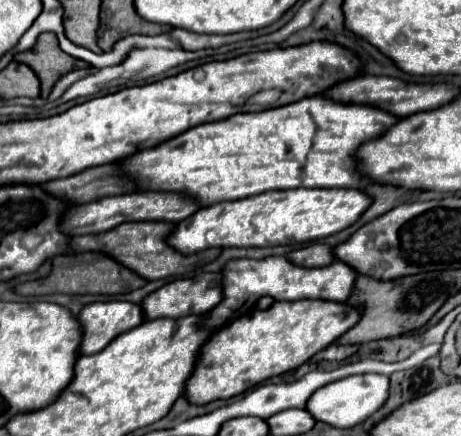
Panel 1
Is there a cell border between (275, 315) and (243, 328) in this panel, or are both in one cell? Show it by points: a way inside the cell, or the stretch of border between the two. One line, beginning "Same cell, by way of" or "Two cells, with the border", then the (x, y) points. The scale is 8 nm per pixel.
Same cell, by way of (247, 336)

